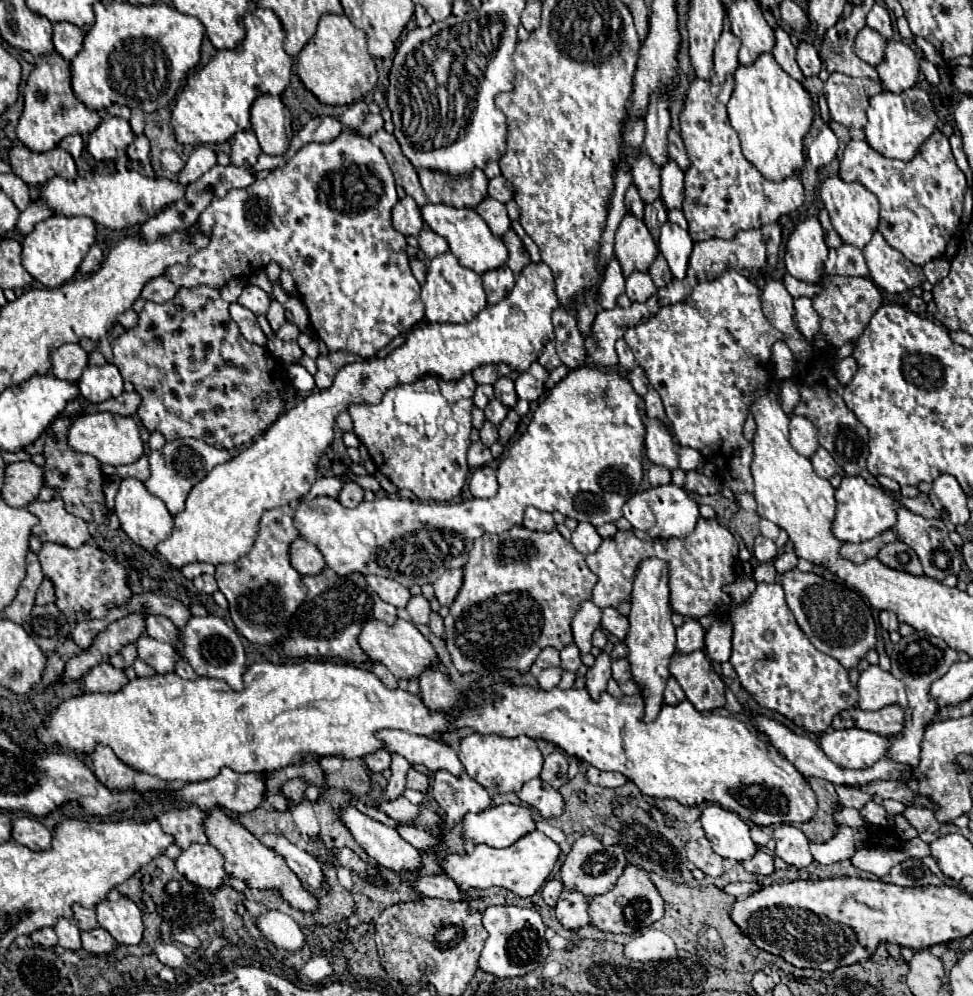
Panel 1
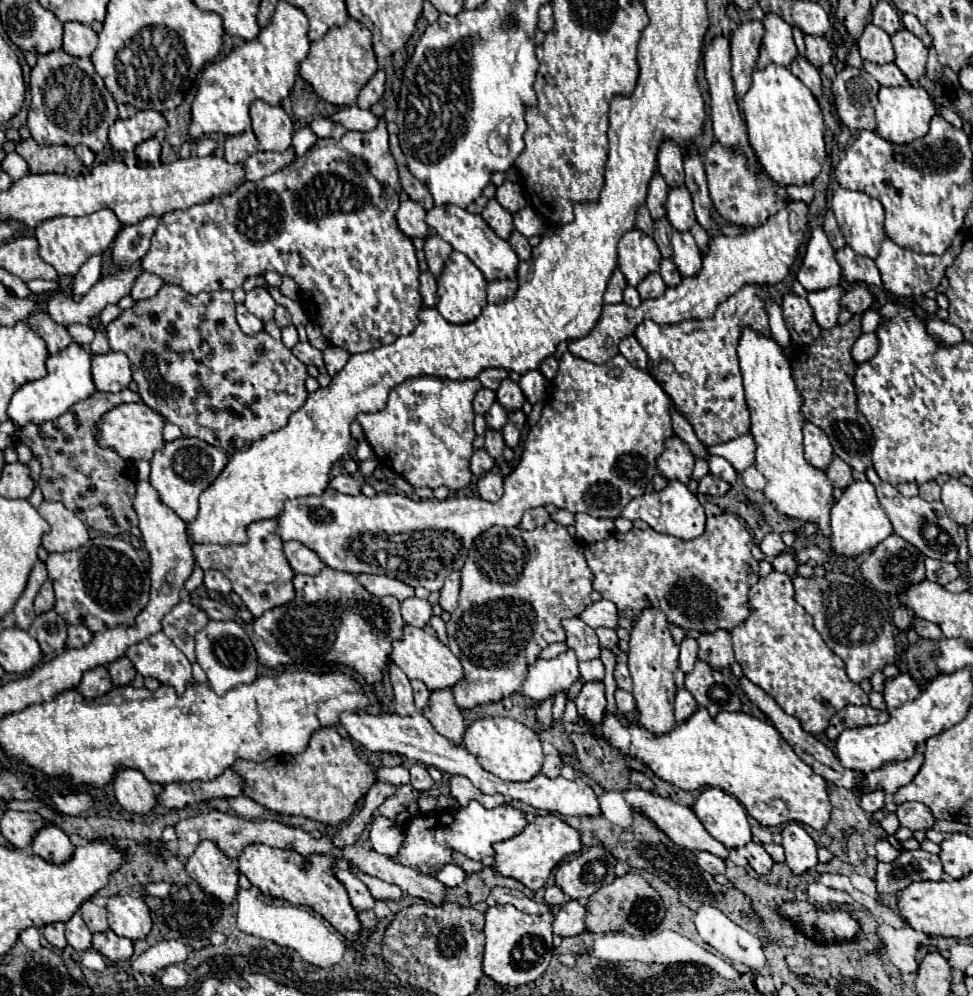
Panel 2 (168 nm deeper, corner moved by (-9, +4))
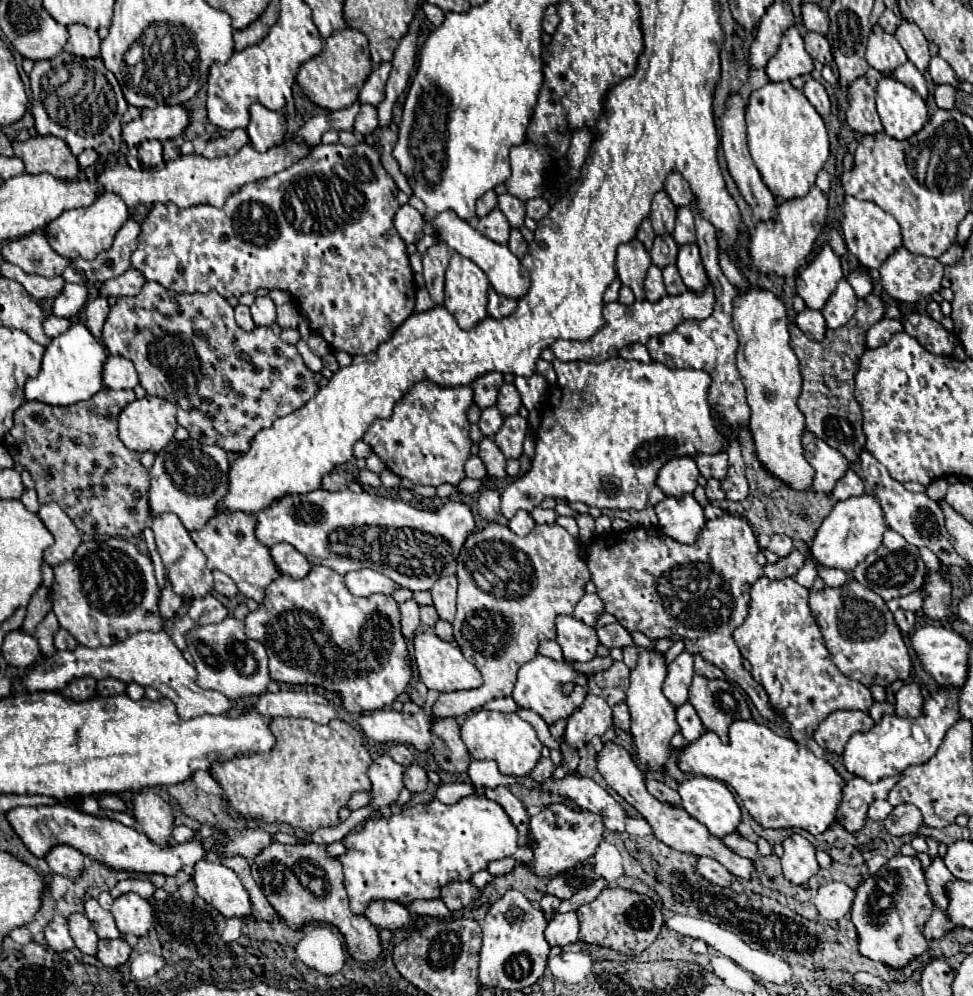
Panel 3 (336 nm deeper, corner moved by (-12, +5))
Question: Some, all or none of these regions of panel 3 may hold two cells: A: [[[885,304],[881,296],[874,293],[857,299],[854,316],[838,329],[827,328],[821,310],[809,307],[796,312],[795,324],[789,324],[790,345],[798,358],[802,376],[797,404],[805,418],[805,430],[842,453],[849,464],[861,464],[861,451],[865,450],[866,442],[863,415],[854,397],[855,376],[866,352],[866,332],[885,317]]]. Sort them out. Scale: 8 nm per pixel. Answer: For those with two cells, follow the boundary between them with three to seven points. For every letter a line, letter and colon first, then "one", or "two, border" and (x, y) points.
A: two, border (794, 324), (813, 340), (821, 340), (827, 328)

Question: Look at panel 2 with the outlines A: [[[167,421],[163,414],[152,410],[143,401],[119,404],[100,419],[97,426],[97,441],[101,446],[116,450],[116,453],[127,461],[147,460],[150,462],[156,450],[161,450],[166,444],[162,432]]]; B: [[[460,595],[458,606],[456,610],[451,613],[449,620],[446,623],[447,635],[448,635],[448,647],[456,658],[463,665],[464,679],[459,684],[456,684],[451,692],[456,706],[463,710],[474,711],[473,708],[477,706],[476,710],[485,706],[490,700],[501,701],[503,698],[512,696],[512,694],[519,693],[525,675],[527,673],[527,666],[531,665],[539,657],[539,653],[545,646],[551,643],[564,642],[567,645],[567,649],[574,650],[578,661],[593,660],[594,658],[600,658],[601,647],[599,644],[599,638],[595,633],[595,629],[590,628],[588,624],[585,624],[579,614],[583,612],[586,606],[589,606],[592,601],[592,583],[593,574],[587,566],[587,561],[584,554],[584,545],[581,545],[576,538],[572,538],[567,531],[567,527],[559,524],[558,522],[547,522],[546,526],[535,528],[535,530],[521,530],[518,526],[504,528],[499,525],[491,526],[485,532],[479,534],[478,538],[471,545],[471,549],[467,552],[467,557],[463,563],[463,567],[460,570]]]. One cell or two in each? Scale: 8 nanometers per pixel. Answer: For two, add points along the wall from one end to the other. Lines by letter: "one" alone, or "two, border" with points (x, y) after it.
A: one
B: two, border (578, 617), (569, 616), (561, 622), (564, 641)

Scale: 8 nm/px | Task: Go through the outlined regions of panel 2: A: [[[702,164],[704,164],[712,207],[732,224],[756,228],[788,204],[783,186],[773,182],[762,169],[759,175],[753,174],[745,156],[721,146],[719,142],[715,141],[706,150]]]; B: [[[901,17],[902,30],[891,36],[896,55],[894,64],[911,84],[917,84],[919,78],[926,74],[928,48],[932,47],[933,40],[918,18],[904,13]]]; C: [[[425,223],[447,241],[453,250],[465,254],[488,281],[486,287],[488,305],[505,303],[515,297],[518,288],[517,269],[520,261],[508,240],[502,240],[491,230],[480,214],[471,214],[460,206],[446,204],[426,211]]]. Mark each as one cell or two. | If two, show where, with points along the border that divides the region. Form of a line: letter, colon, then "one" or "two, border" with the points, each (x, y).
A: one
B: two, border (903, 27), (908, 29), (927, 48)
C: two, border (515, 279), (505, 278), (488, 281)

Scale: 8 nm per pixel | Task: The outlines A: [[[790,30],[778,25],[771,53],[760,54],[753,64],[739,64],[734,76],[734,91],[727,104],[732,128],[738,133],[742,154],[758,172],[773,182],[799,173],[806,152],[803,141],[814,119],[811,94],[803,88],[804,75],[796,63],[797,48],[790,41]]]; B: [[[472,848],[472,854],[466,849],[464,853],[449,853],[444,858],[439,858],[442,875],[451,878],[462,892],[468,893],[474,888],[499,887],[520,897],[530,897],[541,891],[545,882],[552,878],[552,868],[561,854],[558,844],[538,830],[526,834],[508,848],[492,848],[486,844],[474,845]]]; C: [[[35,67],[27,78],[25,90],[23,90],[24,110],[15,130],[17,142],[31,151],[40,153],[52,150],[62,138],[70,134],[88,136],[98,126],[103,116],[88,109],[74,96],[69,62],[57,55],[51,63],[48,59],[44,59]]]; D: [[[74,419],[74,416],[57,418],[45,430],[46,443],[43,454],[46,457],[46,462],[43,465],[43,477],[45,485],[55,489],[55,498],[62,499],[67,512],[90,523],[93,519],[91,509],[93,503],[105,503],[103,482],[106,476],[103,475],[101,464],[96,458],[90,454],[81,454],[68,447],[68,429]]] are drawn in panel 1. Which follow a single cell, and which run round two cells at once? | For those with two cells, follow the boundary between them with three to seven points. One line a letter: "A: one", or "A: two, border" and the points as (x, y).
A: two, border (771, 52), (775, 61), (800, 83)
B: one
C: one
D: one

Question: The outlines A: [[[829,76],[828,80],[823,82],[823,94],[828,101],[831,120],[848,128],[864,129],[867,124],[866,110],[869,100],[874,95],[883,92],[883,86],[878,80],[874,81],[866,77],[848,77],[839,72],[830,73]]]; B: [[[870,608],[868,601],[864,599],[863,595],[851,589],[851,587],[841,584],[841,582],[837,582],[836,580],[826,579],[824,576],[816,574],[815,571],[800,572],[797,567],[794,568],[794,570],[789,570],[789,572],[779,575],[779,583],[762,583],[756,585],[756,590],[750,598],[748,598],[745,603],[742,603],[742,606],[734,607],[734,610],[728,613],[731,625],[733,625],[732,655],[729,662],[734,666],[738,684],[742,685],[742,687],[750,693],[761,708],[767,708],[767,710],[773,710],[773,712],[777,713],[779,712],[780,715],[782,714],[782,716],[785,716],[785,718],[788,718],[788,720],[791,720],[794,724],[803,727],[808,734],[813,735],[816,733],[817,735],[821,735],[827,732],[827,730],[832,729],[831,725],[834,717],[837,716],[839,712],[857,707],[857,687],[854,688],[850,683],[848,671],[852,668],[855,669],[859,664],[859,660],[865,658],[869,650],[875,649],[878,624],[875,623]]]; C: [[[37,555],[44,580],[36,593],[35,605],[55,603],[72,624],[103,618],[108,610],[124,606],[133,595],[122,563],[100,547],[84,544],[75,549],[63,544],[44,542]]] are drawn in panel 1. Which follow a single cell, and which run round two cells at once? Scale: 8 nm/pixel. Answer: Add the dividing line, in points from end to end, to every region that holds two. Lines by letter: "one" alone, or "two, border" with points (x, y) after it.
A: one
B: two, border (779, 582), (786, 605), (793, 614), (797, 626), (818, 649), (833, 657), (847, 671)
C: two, border (44, 577), (47, 577), (53, 585), (55, 602)

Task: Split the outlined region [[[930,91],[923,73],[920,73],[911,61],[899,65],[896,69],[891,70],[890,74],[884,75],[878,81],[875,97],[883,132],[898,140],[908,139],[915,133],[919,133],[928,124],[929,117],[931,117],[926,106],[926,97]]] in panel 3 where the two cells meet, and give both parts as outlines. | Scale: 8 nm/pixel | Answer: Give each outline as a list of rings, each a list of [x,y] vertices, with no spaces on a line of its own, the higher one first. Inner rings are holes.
[[[911,61],[899,65],[896,69],[891,70],[891,73],[888,75],[892,79],[900,81],[900,83],[909,87],[909,89],[914,90],[915,93],[920,94],[924,100],[926,100],[926,97],[929,95],[928,93],[931,91],[923,73],[920,73]]]
[[[889,75],[878,81],[875,103],[883,132],[893,139],[904,140],[914,136],[931,117],[926,100]]]

